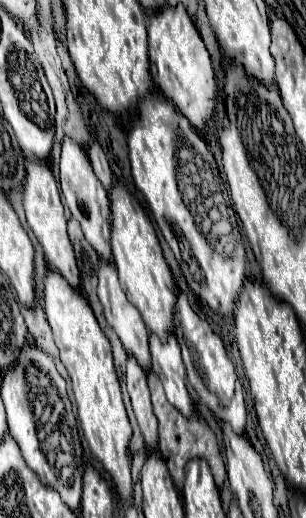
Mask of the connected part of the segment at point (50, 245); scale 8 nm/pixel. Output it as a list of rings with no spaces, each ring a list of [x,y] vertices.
[[[35,157],[25,163],[25,171],[27,171],[27,175],[25,175],[25,183],[23,183],[23,207],[25,207],[27,223],[43,247],[47,265],[51,269],[57,269],[71,283],[71,287],[77,289],[79,287],[79,269],[77,269],[73,245],[67,235],[65,207],[61,203],[61,193],[59,193],[57,181],[53,177],[53,171],[45,161],[35,159]]]

